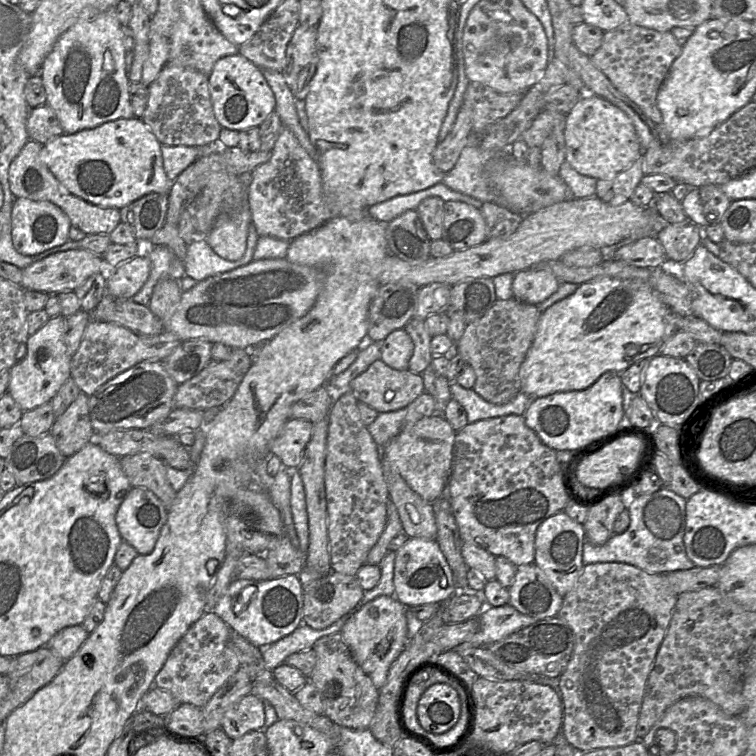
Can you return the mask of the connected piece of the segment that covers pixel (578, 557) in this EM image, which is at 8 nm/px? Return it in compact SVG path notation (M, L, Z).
M564 511L544 520L536 530L534 564L543 571L562 597L574 587L583 570L582 554L585 539L586 533L583 524L571 519Z

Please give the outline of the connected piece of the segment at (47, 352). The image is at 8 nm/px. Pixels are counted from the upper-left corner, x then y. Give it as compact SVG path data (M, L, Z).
M62 315L50 318L26 342L26 354L10 370L8 393L13 397L22 411L28 411L50 402L65 381L71 377L70 365L72 355L65 345L66 318Z

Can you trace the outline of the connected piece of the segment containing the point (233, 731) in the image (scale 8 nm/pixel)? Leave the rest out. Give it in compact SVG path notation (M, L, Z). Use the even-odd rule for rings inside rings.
M250 693L225 712L221 729L234 740L253 730L264 730L264 722L264 701Z

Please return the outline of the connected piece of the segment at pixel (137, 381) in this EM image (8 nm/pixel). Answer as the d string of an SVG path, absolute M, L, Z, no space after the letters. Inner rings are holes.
M159 360L140 362L101 385L88 398L91 425L96 434L118 429L150 429L174 409L177 384Z

